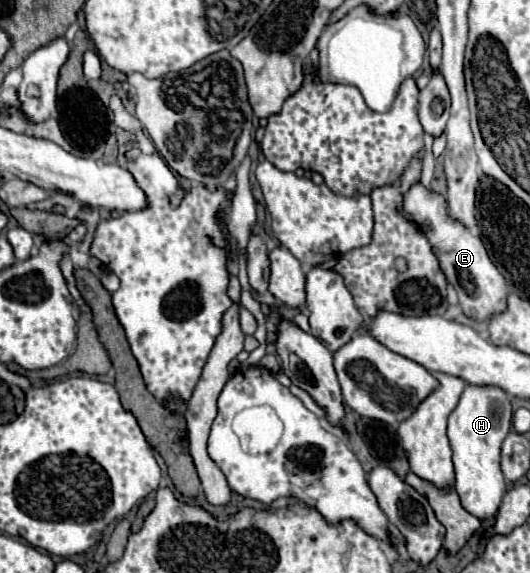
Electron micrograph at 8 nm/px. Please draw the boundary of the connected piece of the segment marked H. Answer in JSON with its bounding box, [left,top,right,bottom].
[449,385,511,519]

